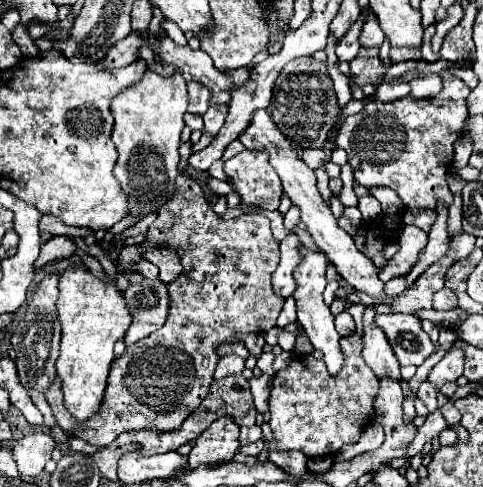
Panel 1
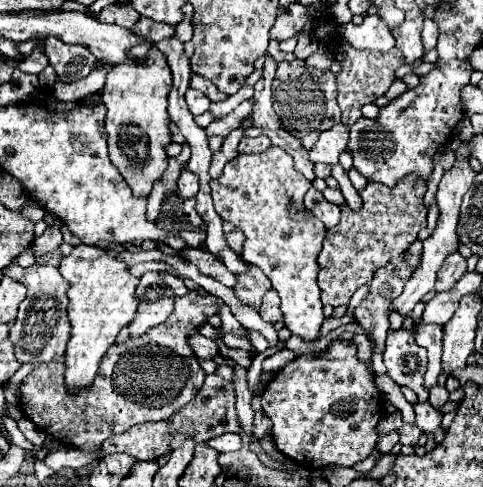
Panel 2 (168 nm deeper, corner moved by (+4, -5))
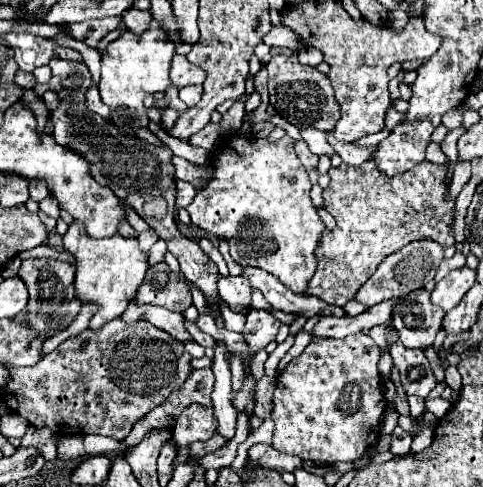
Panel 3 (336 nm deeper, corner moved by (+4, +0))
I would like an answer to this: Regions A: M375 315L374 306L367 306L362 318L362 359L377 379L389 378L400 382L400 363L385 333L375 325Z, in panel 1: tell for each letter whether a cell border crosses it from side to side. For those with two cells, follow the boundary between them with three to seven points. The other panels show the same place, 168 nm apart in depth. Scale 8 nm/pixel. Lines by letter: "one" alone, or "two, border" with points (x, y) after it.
A: one

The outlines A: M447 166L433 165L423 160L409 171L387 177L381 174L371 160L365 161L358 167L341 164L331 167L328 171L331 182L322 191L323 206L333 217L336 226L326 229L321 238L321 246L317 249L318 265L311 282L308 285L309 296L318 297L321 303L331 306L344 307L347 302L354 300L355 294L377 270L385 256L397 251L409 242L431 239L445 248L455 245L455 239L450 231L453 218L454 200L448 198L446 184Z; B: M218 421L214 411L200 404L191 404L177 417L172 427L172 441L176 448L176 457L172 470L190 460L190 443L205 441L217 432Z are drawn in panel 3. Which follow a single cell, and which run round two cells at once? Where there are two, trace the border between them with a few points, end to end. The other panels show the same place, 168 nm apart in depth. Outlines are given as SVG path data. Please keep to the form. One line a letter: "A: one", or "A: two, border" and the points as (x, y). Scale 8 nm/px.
A: one
B: one

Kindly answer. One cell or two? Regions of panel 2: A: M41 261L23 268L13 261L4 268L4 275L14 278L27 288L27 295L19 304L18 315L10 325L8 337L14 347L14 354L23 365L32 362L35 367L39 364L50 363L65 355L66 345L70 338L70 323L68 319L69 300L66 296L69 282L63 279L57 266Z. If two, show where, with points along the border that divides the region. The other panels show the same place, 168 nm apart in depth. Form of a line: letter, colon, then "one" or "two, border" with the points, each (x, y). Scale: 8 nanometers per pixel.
A: one

